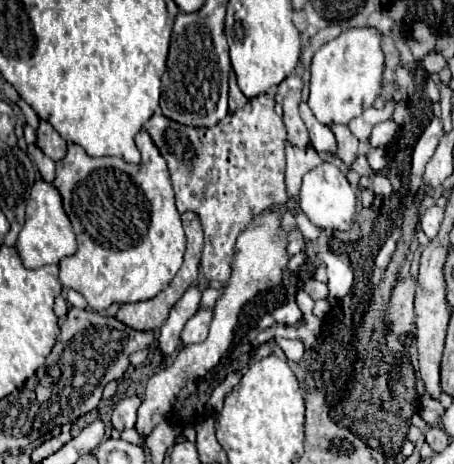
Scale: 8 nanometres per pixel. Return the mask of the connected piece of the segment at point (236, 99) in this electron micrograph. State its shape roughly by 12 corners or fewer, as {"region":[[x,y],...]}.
{"region":[[232,70],[228,74],[230,112],[248,102],[240,92]]}

